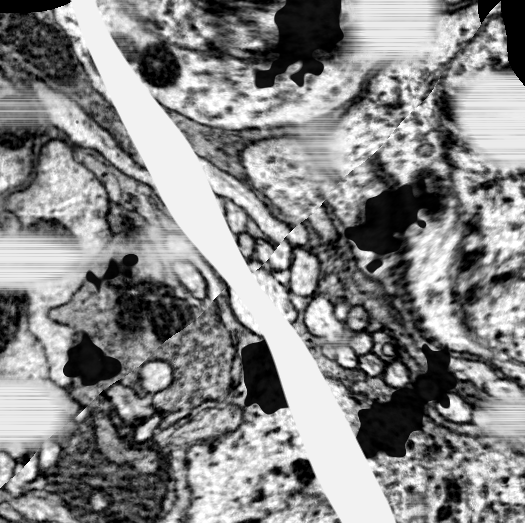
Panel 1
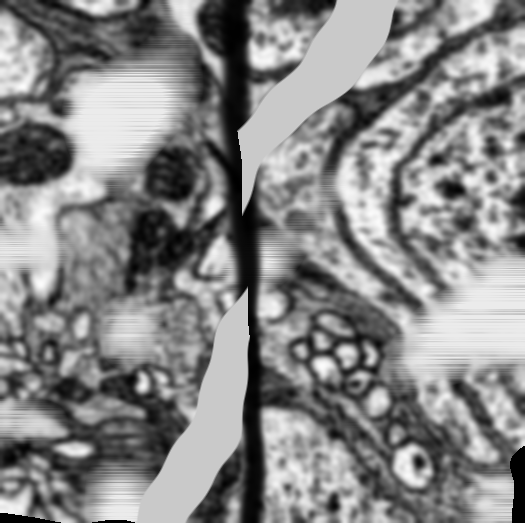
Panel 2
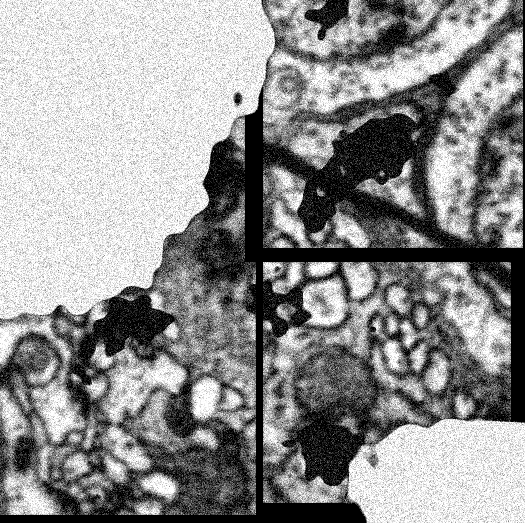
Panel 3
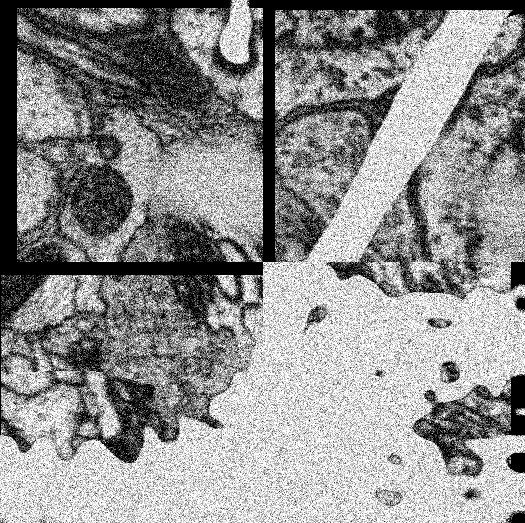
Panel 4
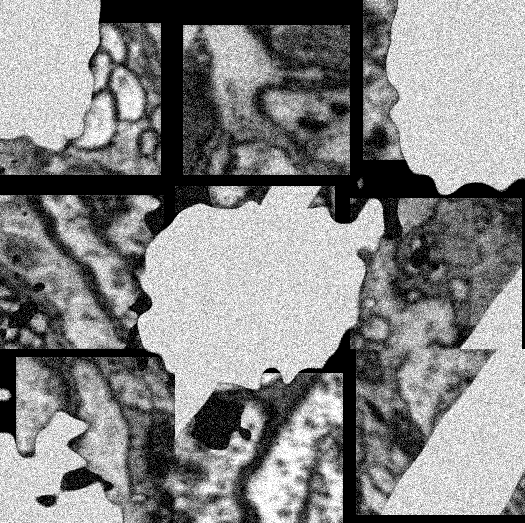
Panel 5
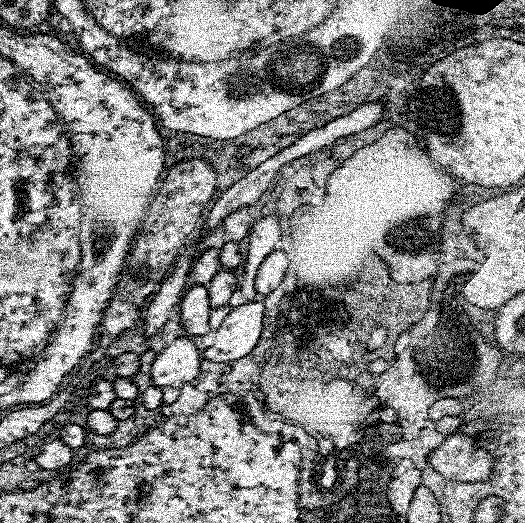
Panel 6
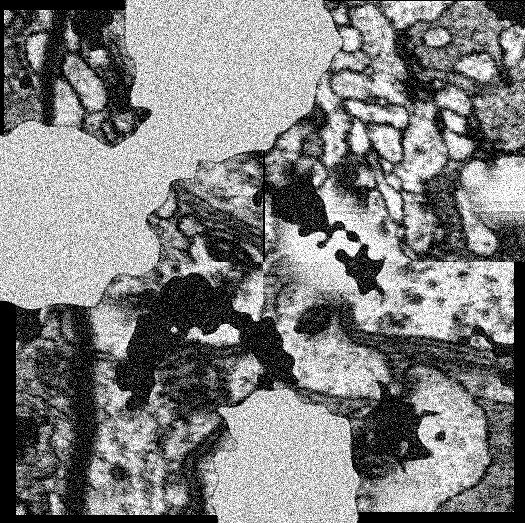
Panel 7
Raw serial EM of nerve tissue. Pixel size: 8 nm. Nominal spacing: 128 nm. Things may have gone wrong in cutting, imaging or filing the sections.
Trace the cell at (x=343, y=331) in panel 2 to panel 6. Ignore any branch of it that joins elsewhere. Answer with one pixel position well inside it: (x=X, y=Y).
(x=126, y=364)

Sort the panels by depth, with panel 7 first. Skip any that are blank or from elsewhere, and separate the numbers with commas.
7, 5, 3, 2, 4, 1, 6

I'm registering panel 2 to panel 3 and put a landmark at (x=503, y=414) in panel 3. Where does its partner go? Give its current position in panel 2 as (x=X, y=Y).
(x=431, y=451)

